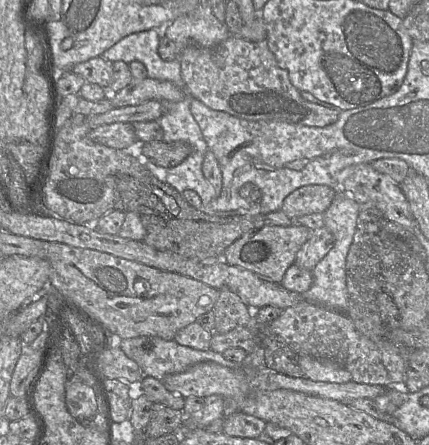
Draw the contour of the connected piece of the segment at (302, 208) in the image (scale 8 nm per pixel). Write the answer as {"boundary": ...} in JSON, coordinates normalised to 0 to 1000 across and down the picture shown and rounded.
{"boundary":[[[760,416],[706,418],[664,445],[655,474],[681,494],[709,483],[755,479],[786,434],[786,427]]]}

